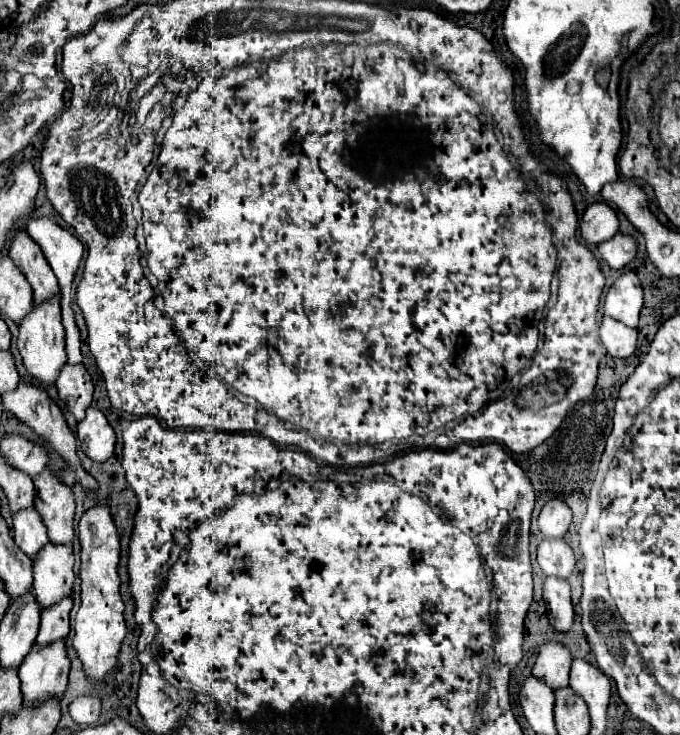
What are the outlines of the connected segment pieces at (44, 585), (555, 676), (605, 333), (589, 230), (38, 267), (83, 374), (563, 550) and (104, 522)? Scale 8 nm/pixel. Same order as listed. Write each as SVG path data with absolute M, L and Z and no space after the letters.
M48 543L32 561L34 567L34 593L42 609L72 595L74 587L74 555L72 547Z
M548 641L540 645L538 657L534 663L532 673L546 683L550 683L552 689L566 687L568 685L568 673L570 673L570 649L564 643L558 641Z
M604 315L600 325L600 339L612 357L624 359L630 357L638 345L638 331Z
M592 203L580 221L580 235L586 245L598 245L618 233L618 213L608 203Z
M26 229L14 231L14 237L8 247L8 255L26 275L28 283L32 285L36 301L50 299L54 293L60 291L58 281L50 271L46 257L42 255L42 249L38 247L38 243L30 239L30 235L26 235Z
M66 363L66 367L62 367L62 371L58 373L56 387L58 387L58 395L66 403L66 407L74 413L74 417L78 421L82 421L84 411L90 405L92 391L94 391L92 379L90 379L86 367L82 363L78 363L78 365Z
M542 539L538 545L538 565L546 575L566 579L574 569L574 553L564 539Z
M98 503L84 511L78 523L78 535L82 545L82 565L80 565L80 609L76 613L76 637L74 647L78 651L78 659L84 665L84 671L94 679L102 679L102 675L110 673L116 665L116 657L120 653L120 643L126 637L124 623L124 603L118 593L120 577L118 577L118 561L120 561L120 537L114 527L114 519L106 503Z

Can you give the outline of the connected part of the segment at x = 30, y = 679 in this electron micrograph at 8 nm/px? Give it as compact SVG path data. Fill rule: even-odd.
M64 639L58 643L48 643L46 647L38 647L38 643L34 643L34 651L26 655L22 667L18 669L24 705L38 705L48 697L62 699L68 685L68 671L70 659Z

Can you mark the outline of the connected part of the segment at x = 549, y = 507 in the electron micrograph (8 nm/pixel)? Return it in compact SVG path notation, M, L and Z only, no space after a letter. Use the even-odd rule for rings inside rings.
M550 499L538 517L538 525L544 537L564 537L572 521L572 511L562 499Z

